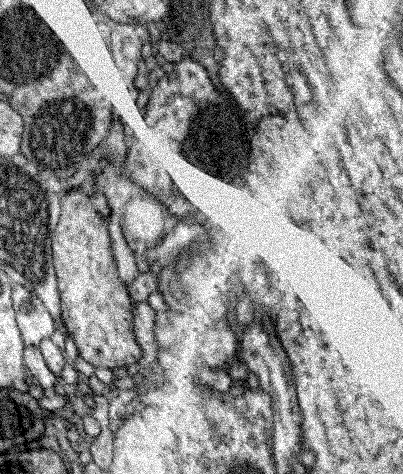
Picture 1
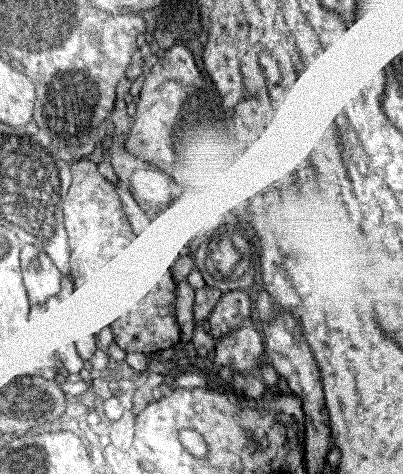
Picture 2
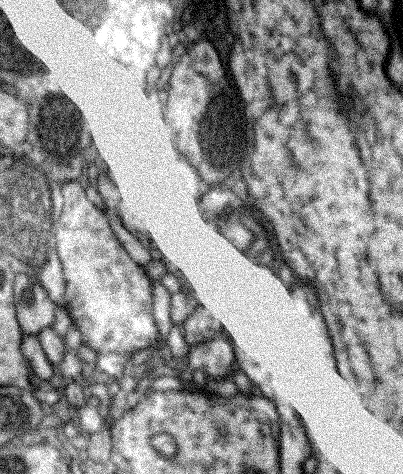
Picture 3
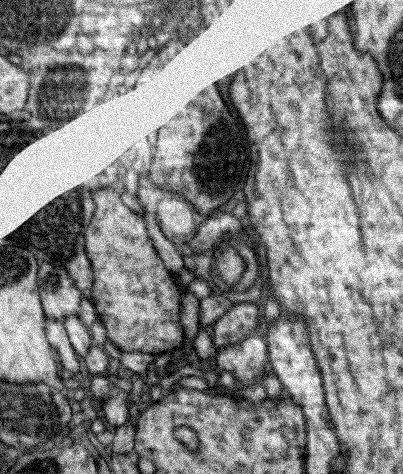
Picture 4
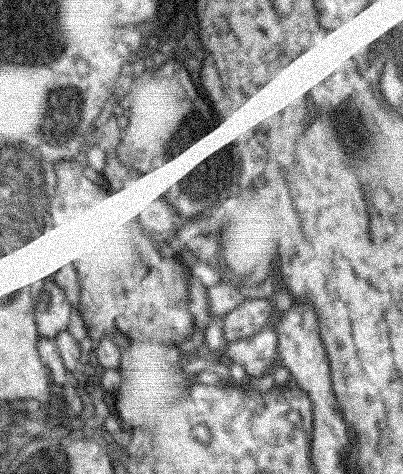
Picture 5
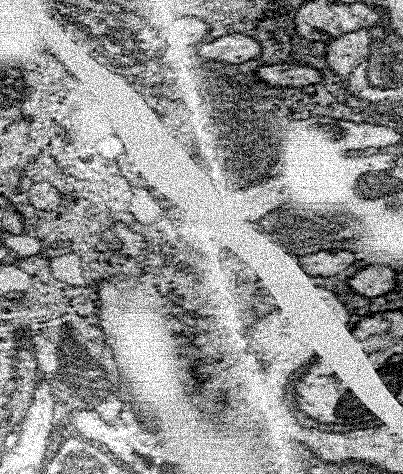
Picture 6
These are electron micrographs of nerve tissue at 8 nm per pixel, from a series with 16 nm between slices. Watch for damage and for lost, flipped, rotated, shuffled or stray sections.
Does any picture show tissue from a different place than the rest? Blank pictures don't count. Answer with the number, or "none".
6

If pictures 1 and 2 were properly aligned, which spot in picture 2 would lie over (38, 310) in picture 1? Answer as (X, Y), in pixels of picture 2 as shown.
(46, 268)

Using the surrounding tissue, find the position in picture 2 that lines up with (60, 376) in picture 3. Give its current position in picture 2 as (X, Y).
(88, 369)

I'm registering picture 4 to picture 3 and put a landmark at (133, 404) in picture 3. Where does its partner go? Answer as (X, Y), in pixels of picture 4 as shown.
(157, 397)

